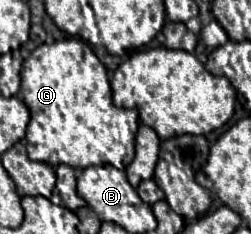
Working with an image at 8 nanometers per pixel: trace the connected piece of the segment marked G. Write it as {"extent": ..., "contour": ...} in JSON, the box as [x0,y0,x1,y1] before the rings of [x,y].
{"extent":[21,38,138,170],"contour":[[[65,38],[37,46],[21,68],[21,98],[31,114],[25,135],[31,160],[51,166],[61,162],[75,170],[95,164],[113,164],[125,170],[133,162],[138,110],[113,104],[107,68],[87,42]]]}

